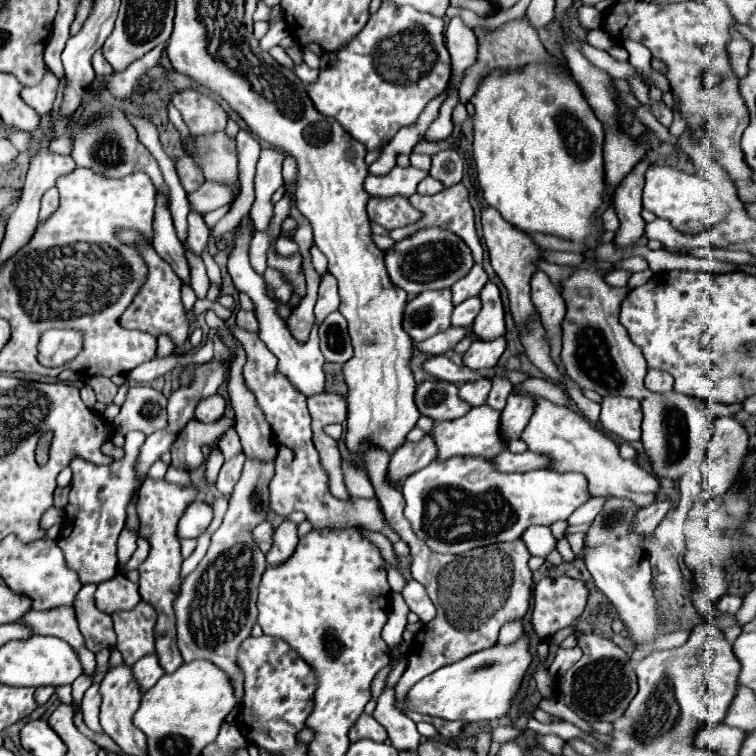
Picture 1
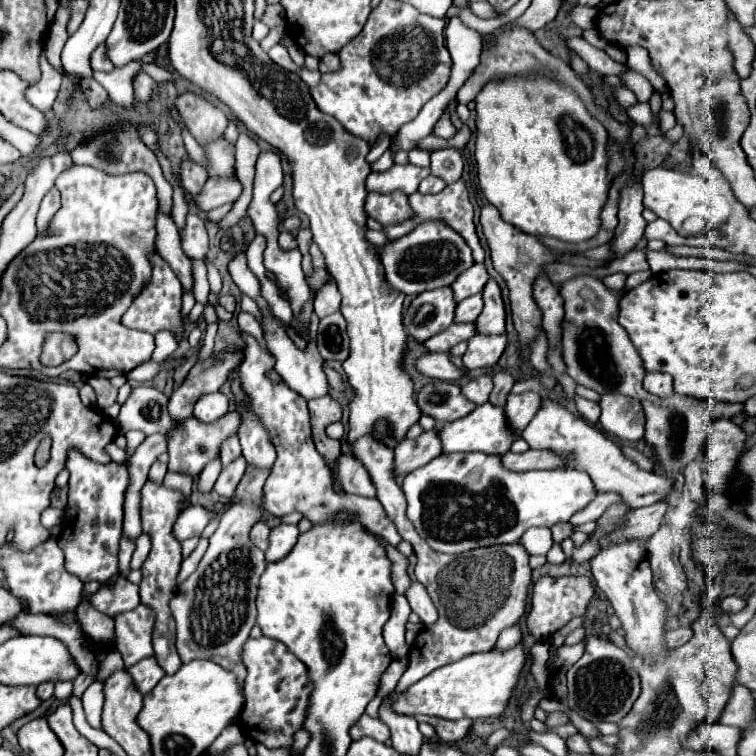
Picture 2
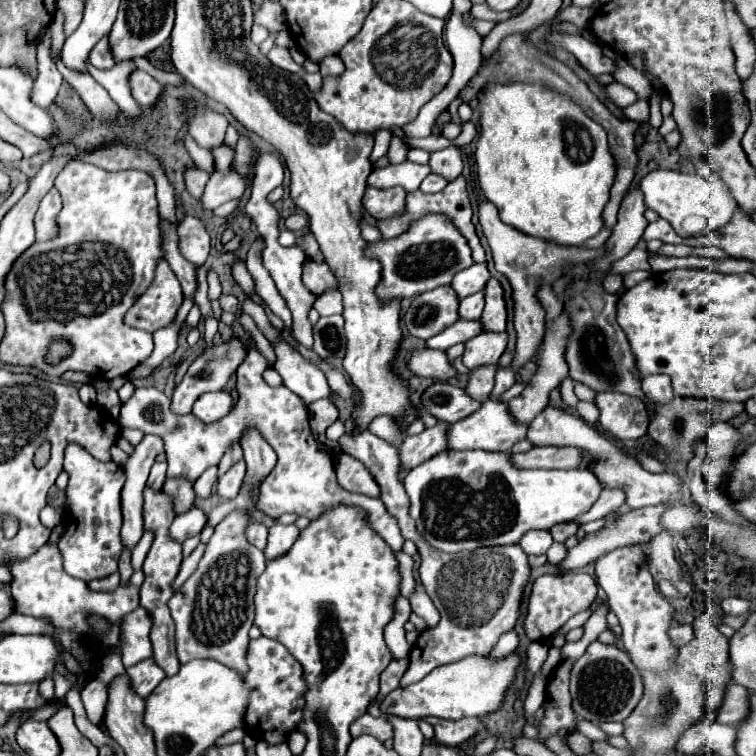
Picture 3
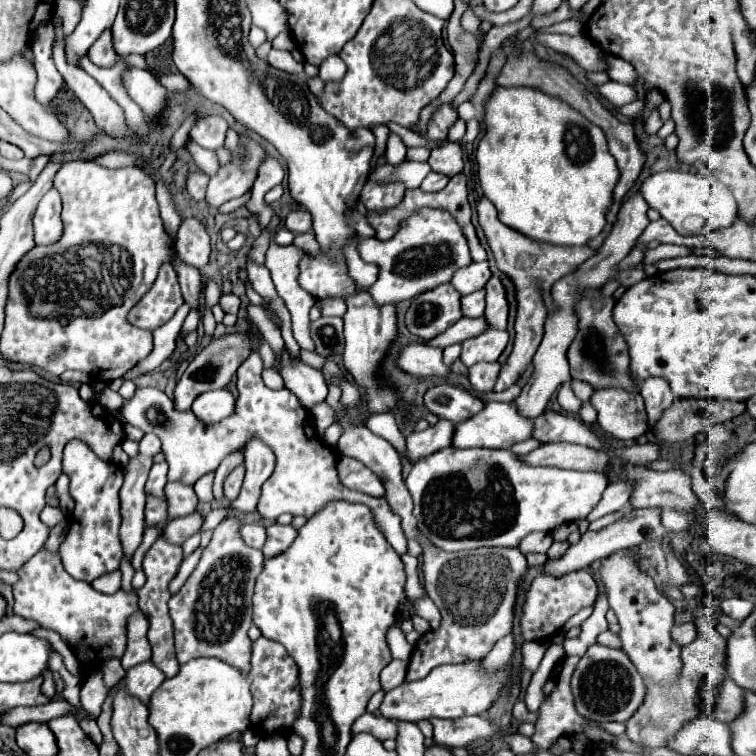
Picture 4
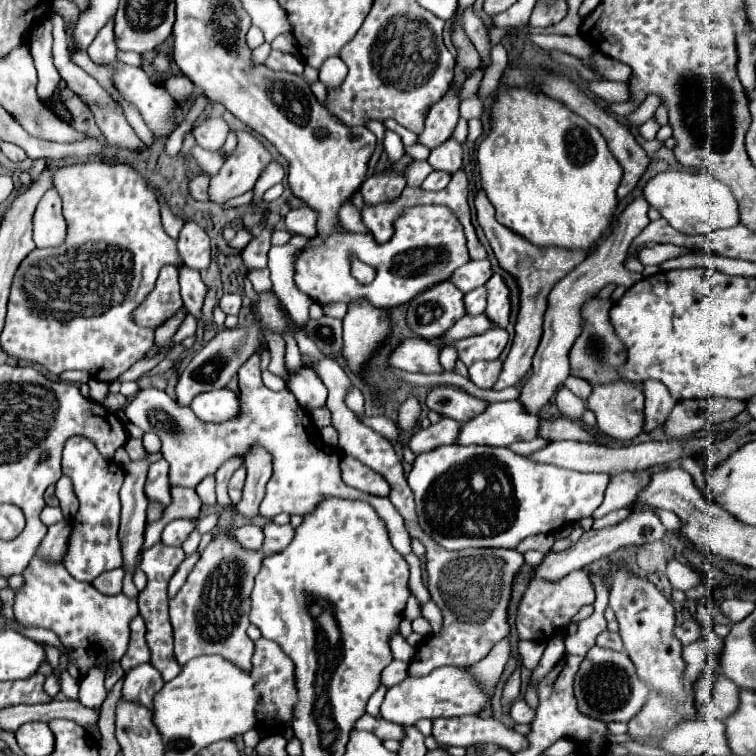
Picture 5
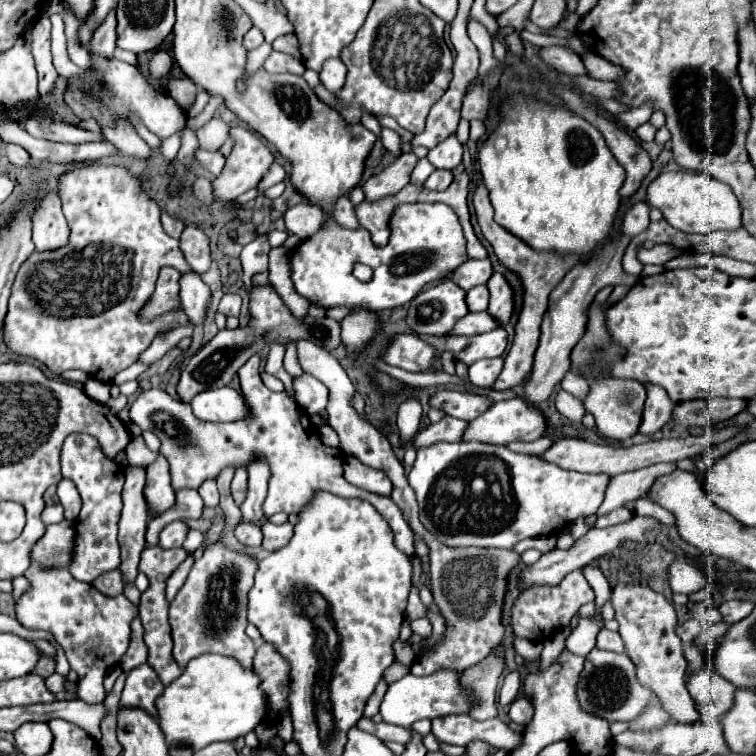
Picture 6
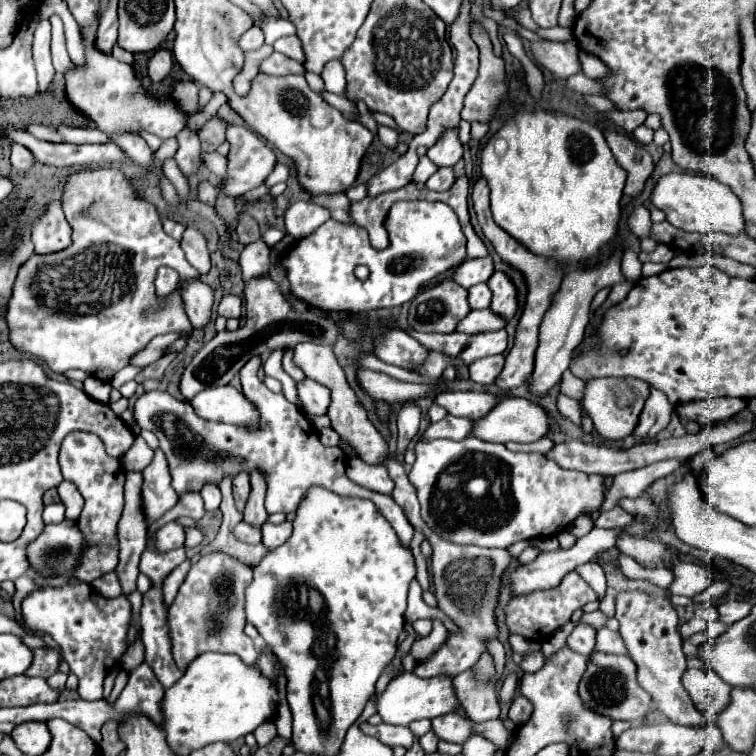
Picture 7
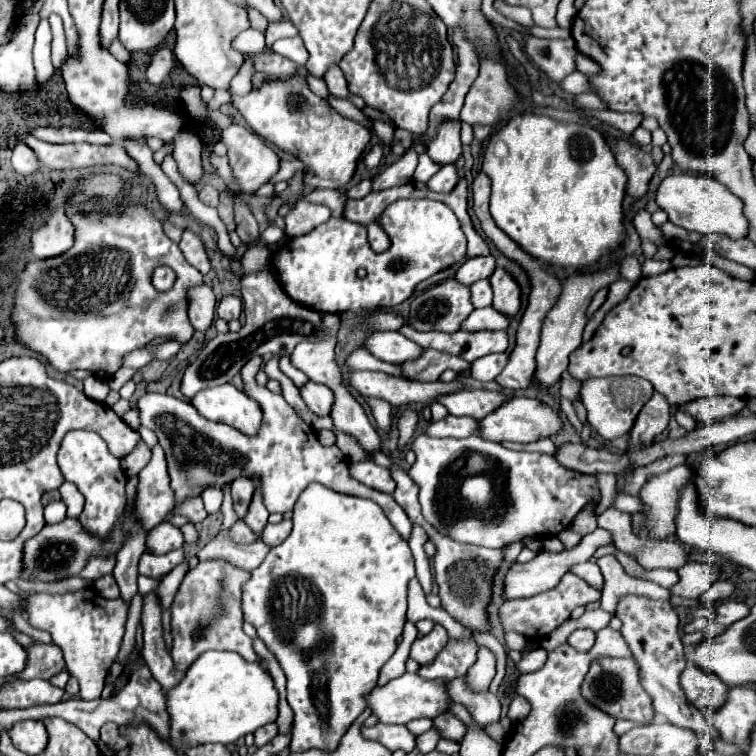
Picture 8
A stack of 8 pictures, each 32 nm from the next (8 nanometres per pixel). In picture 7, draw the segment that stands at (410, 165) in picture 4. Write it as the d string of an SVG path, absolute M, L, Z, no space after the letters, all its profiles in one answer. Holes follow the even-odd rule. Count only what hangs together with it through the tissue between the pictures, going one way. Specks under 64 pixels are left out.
M422 156L416 170L414 170L414 176L412 176L412 182L426 182L438 168L428 160L428 156Z

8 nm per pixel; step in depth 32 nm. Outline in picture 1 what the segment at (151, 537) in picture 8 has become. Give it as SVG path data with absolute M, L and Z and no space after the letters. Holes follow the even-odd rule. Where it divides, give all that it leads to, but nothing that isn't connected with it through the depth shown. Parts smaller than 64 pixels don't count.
M196 500L188 506L188 512L184 512L180 520L180 538L198 538L212 522L214 510L208 502Z

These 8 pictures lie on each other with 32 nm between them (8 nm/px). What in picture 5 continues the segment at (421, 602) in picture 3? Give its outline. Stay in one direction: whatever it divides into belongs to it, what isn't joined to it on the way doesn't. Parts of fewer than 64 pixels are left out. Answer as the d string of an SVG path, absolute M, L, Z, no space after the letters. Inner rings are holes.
M432 600L420 604L420 614L430 622L432 626L432 632L440 632L440 624L442 624L442 614L440 610L436 608L436 604Z

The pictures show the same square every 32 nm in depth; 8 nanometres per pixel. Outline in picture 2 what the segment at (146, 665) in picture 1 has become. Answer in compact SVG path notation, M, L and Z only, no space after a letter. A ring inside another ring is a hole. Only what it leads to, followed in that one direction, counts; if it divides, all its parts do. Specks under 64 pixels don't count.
M148 656L140 662L136 662L134 666L128 668L128 672L132 674L134 684L140 690L140 694L148 694L158 684L158 680L164 676L164 670L158 666L154 656Z

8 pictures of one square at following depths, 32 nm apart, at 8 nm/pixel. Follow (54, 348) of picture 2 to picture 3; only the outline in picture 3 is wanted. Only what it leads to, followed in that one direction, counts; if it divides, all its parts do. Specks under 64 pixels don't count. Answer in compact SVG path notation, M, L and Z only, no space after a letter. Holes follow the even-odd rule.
M60 340L60 342L56 342L56 344L52 344L52 346L48 348L46 360L48 360L48 362L60 362L70 350L72 350L72 348L66 344L66 340Z

